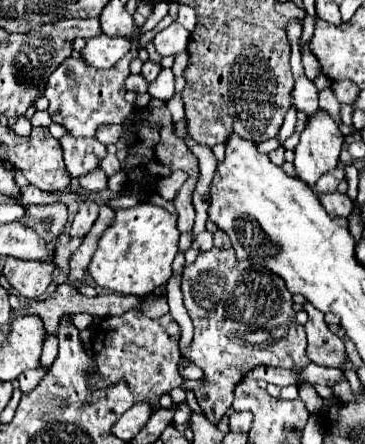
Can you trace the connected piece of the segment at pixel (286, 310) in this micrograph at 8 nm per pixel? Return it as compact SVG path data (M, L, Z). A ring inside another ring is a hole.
M234 249L202 251L192 265L184 267L182 293L184 307L194 323L192 343L182 351L182 357L204 371L202 379L206 383L194 389L194 395L202 413L212 423L218 423L228 411L234 385L242 381L250 369L268 365L300 371L308 363L306 333L304 327L296 323L292 295L284 281L270 269L264 269L264 265L254 265L248 259L238 261ZM258 329L278 333L254 333Z

